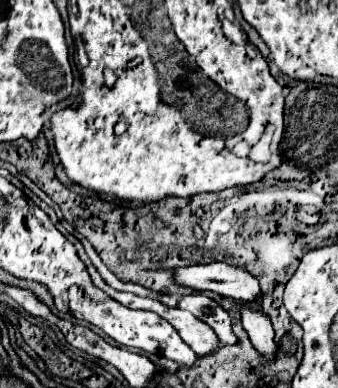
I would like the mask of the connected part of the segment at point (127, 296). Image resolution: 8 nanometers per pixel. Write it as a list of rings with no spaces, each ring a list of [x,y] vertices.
[[[78,247],[78,255],[80,259],[86,263],[88,267],[88,273],[94,281],[94,285],[98,289],[102,289],[106,295],[110,295],[112,299],[120,301],[122,305],[126,307],[132,307],[132,309],[146,309],[146,311],[154,311],[158,313],[160,317],[164,317],[166,321],[170,321],[180,337],[198,353],[198,355],[208,355],[208,353],[216,353],[216,349],[220,349],[220,339],[216,337],[216,333],[212,329],[208,329],[208,325],[204,325],[204,321],[198,321],[196,317],[192,317],[192,313],[188,311],[180,311],[180,309],[174,309],[174,307],[168,307],[156,299],[148,299],[148,297],[138,297],[138,295],[132,295],[132,293],[122,293],[122,291],[116,291],[112,289],[110,285],[106,285],[106,281],[100,277],[100,273],[96,271],[96,267],[92,265],[92,261],[88,259],[88,255],[84,253],[82,247]]]

